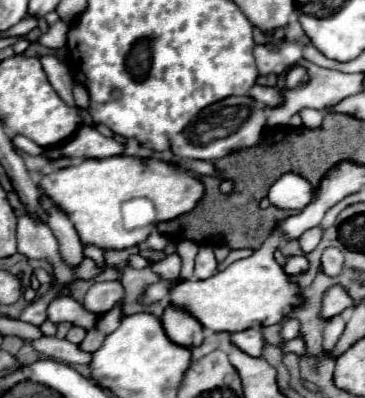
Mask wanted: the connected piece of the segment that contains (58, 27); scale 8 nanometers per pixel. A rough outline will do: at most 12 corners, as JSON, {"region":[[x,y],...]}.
{"region":[[57,20],[39,38],[47,48],[61,48],[67,24]]}

